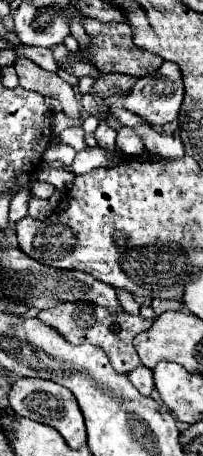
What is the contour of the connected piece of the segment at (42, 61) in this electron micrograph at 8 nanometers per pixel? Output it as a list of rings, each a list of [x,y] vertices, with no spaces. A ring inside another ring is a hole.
[[[20,44],[18,50],[20,50],[20,52],[18,52],[20,56],[32,58],[32,62],[36,62],[38,66],[42,66],[42,68],[46,68],[46,70],[56,70],[56,68],[58,68],[58,64],[56,64],[50,48],[40,50],[40,48],[32,48],[32,46],[22,46],[22,44]]]

